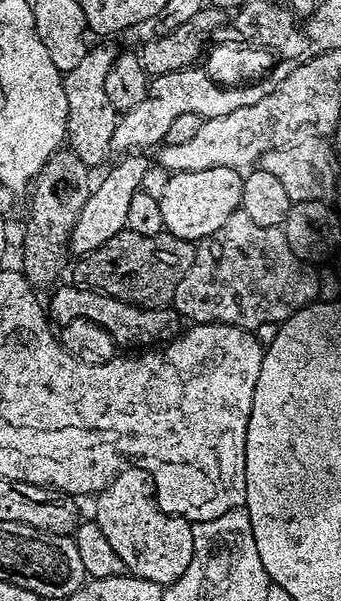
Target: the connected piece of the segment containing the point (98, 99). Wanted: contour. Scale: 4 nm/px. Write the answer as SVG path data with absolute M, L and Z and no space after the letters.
M91 45L84 60L80 60L76 68L65 71L62 80L64 96L68 99L66 142L83 165L89 168L100 165L112 152L112 132L116 132L120 112L112 108L112 100L108 100L108 92L104 92L104 80L108 80L108 72L118 55L119 51L110 46Z

